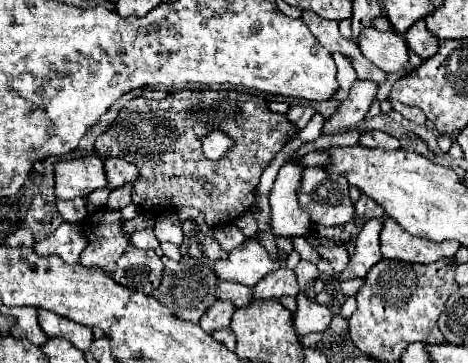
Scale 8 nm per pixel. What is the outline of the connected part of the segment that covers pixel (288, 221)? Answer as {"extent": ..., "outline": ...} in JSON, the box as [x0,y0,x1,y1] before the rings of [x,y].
{"extent":[269,158,311,236],"outline":[[[291,158],[279,168],[269,194],[269,228],[273,230],[273,236],[305,236],[311,230],[309,216],[301,210],[301,204],[297,204],[297,190],[301,190],[303,170],[305,166],[301,164],[301,158]]]}

